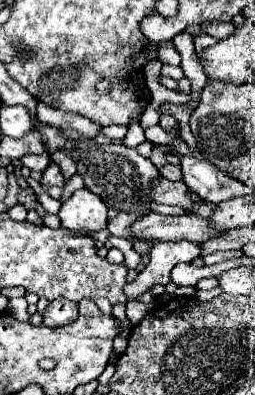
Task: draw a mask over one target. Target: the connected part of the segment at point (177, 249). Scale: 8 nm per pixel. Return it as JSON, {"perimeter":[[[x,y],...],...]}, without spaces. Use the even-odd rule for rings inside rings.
{"perimeter":[[[187,239],[179,241],[167,241],[167,243],[155,243],[155,247],[149,253],[149,263],[145,269],[137,275],[133,283],[127,283],[123,287],[127,297],[137,297],[145,293],[153,285],[167,285],[169,283],[169,273],[177,263],[191,263],[201,255],[201,245],[191,243]]]}

